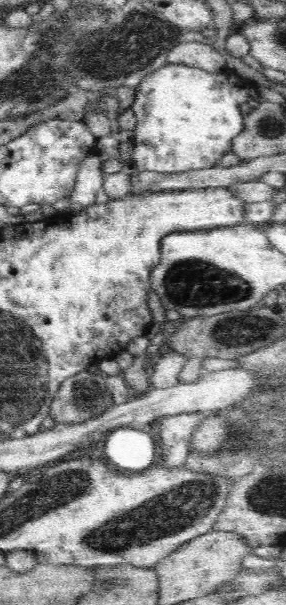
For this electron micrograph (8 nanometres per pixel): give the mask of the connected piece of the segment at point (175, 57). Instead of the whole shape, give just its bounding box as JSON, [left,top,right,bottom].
[168,42,226,73]

